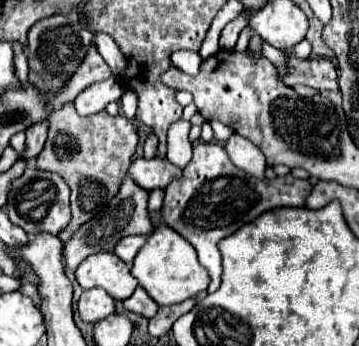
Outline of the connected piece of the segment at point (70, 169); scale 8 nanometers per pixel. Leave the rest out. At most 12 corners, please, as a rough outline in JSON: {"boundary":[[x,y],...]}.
{"boundary":[[123,115],[49,117],[37,167],[71,187],[69,239],[117,195],[137,143]]}

